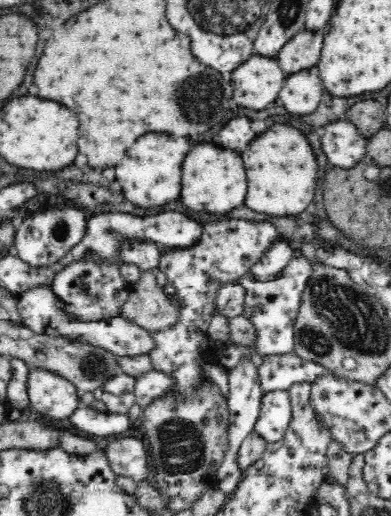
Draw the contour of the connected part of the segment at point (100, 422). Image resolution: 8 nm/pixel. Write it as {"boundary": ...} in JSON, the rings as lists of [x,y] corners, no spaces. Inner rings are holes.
{"boundary":[[[83,406],[74,411],[69,421],[79,429],[89,435],[97,437],[107,437],[107,435],[119,435],[129,429],[133,422],[129,420],[127,413],[113,413],[109,411],[99,411],[89,406]]]}

